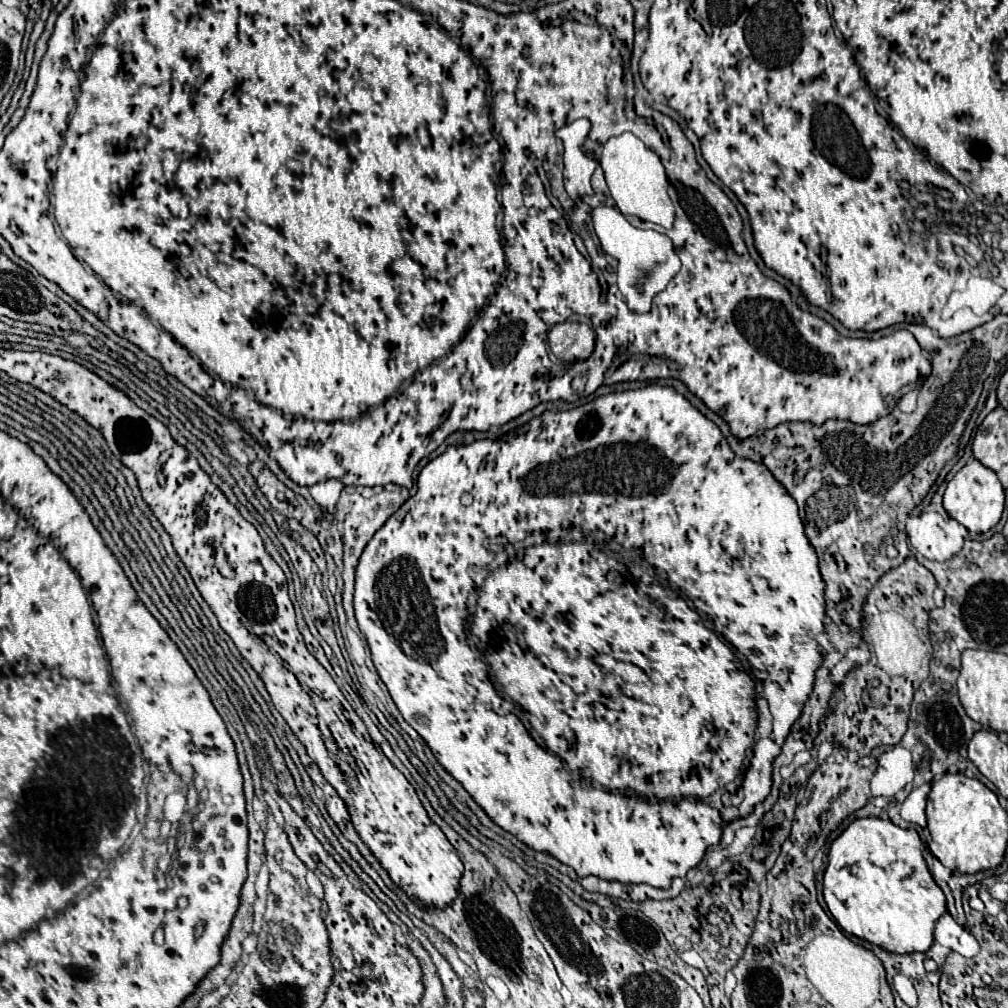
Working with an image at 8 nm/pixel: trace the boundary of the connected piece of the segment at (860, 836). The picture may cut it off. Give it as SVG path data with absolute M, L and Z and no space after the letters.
M855 819L829 849L829 863L823 877L823 897L837 925L859 939L891 953L927 951L933 943L933 925L947 913L945 895L933 881L923 859L923 841L915 829L901 829L883 819Z

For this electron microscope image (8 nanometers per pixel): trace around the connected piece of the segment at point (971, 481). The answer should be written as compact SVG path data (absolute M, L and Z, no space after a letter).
M975 459L957 471L957 475L947 483L947 489L943 495L943 507L949 513L949 517L959 521L971 533L985 533L991 527L995 527L1001 519L1003 503L1005 503L1005 491L995 471L987 469Z

